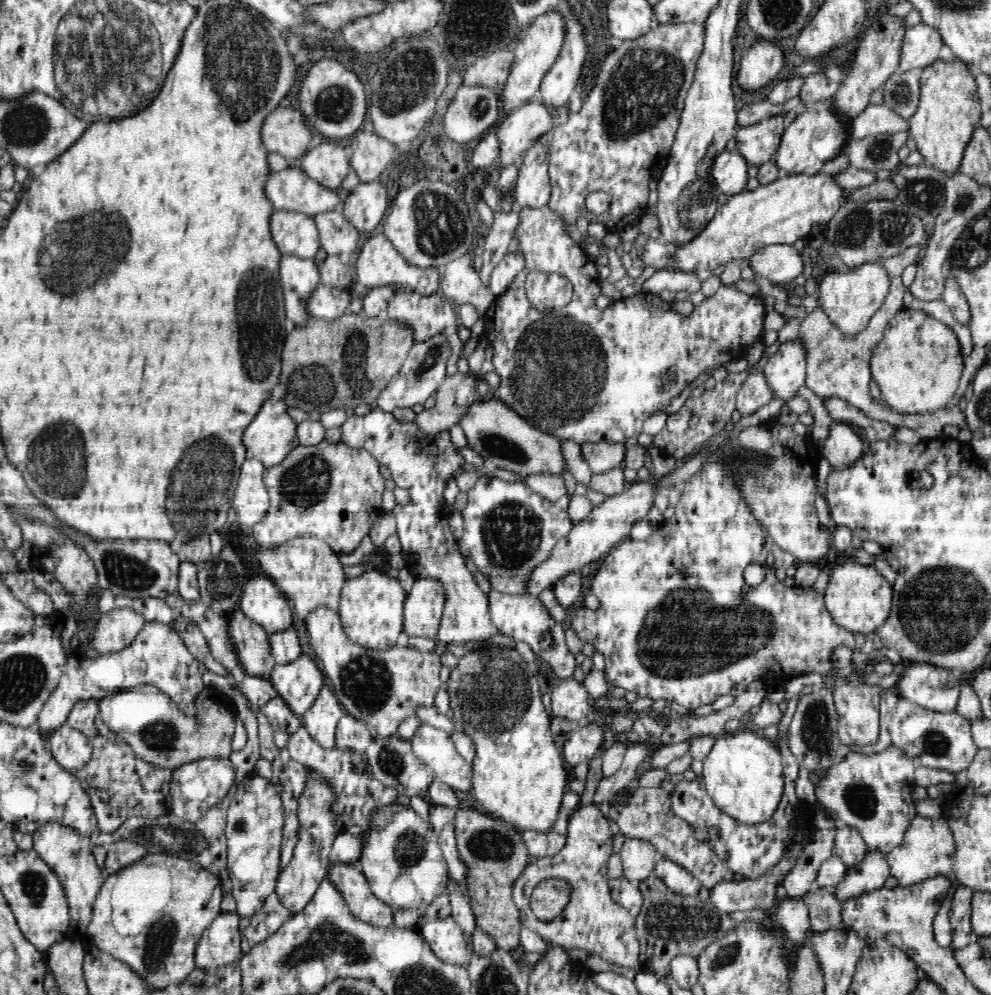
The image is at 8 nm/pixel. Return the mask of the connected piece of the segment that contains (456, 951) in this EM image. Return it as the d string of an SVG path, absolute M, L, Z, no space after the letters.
M453 917L428 922L420 928L420 933L442 962L458 966L468 963L470 954L464 929L458 926Z

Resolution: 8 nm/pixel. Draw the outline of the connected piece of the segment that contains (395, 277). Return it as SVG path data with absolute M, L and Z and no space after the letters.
M384 233L372 235L362 245L362 249L356 260L356 274L358 282L371 289L372 287L388 286L397 287L400 284L407 286L408 290L420 294L434 294L439 292L439 268L426 267L415 268L414 265L406 264L402 255L391 244L390 239Z

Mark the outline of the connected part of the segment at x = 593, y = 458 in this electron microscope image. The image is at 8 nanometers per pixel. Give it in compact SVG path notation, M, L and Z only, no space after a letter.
M586 443L576 448L588 463L593 474L604 473L622 466L627 448L624 443Z

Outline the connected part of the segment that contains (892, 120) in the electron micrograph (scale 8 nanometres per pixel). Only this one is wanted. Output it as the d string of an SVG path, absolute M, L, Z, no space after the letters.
M884 103L869 104L851 122L850 137L856 140L877 134L898 134L909 130L909 119L902 118Z

